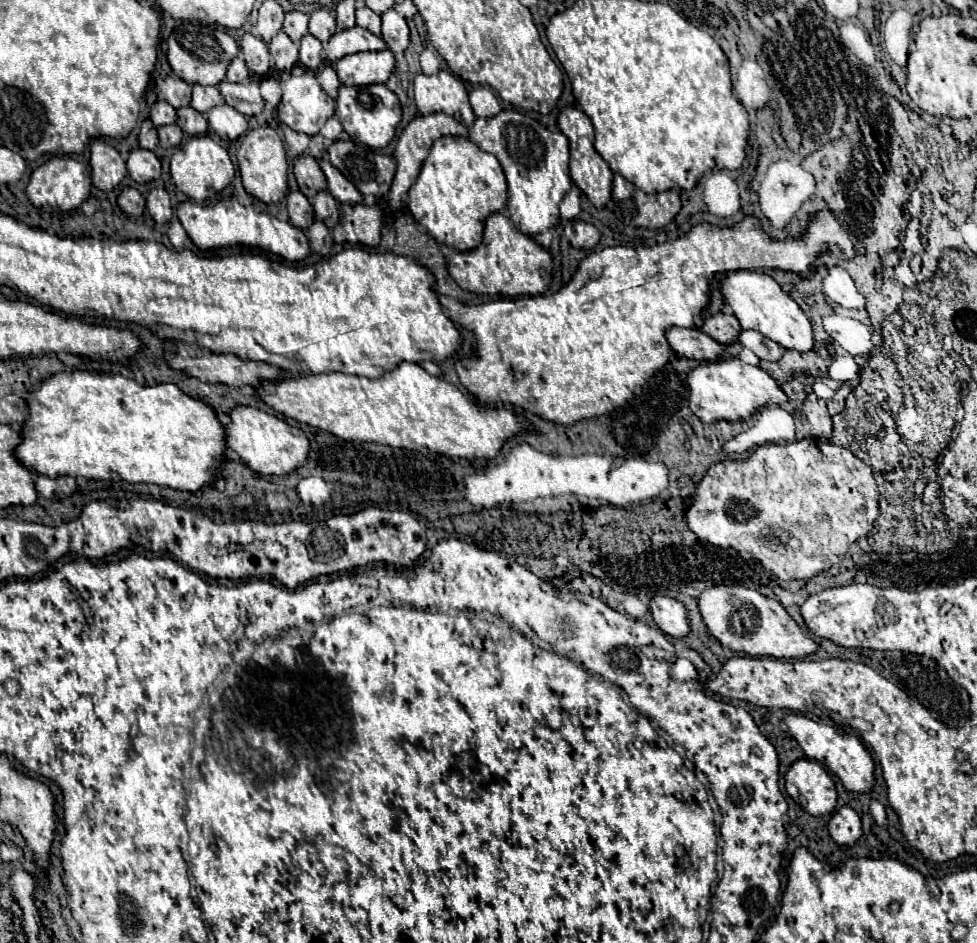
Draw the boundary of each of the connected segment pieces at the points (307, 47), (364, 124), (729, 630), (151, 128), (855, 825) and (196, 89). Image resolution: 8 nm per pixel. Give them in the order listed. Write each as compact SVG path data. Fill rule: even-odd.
M306 34L300 42L300 62L310 70L318 70L322 64L322 44L312 34Z
M384 84L370 86L340 86L336 98L336 116L352 140L370 148L384 148L396 134L396 126L402 120L400 100Z
M714 586L698 596L698 610L708 632L734 652L772 658L806 658L816 652L816 642L808 638L790 618L778 600L762 596L758 590L744 586Z
M144 120L144 122L142 122L138 140L140 140L140 148L156 150L156 146L158 146L158 134L156 134L156 126L154 126L150 120Z
M842 806L832 814L828 822L828 832L836 844L850 846L862 836L860 816L850 806Z
M194 84L192 86L192 102L190 106L202 114L206 114L210 108L224 104L224 98L218 90L218 86L200 86Z

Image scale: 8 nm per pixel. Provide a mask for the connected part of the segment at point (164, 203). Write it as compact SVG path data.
M154 188L146 196L146 208L156 224L166 224L172 218L172 204L164 188Z

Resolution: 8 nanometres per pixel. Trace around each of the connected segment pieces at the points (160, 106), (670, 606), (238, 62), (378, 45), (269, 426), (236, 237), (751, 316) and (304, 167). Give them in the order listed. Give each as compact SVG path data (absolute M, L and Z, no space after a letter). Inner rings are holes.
M158 100L152 110L150 110L150 120L156 126L166 126L166 124L174 124L176 122L176 110L166 102L166 100Z
M654 596L650 600L650 612L652 612L656 626L664 634L672 638L682 638L690 632L686 608L678 600L668 598L668 596Z
M234 58L228 66L226 80L228 82L246 82L250 78L250 70L246 68L246 62L242 58Z
M354 26L350 30L336 32L330 38L328 48L326 48L326 58L328 58L328 62L334 64L342 56L364 52L364 50L370 50L370 52L386 50L386 42L380 36L374 36L372 32L368 32L368 30L360 28L360 26Z
M234 406L230 412L230 422L224 426L226 430L226 446L234 450L242 464L258 474L288 474L290 470L304 464L308 456L308 438L300 428L288 426L282 418L266 414L264 410L252 406Z
M224 198L216 204L198 204L188 200L178 204L176 214L186 234L200 250L226 248L226 246L254 246L264 248L266 252L272 252L276 256L282 256L288 262L304 260L310 254L308 238L300 228L268 214L256 214L250 208L242 206L236 198Z
M756 270L730 272L722 282L722 294L744 330L752 328L788 350L808 352L814 348L814 334L810 320L806 318L802 308L794 302L794 298L786 294L772 276Z
M300 156L294 162L294 176L296 176L296 182L300 186L300 192L308 200L312 200L318 192L326 190L324 172L320 170L318 162L312 156Z

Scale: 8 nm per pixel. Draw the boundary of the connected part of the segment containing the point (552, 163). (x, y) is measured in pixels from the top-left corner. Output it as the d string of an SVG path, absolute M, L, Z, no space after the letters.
M502 110L498 116L478 118L470 138L480 150L492 152L502 164L508 180L508 216L516 228L534 236L556 226L558 206L573 185L568 172L568 138L562 132L550 132L518 110Z

